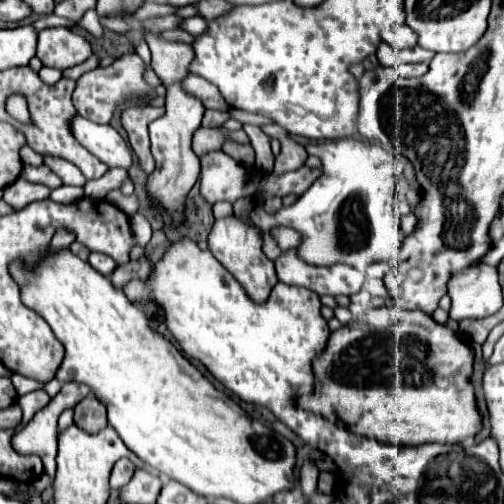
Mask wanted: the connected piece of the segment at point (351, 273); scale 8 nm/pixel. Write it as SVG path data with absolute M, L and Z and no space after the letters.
M287 250L275 262L277 276L283 284L303 286L303 288L309 288L317 294L351 296L351 294L359 292L359 288L365 282L365 274L355 270L355 268L349 268L343 264L311 266L311 264L305 264L303 260L297 260L295 256L297 256L297 252Z

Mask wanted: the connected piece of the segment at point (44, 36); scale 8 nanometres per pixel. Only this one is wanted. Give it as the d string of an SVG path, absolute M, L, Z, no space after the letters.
M45 28L39 32L37 58L43 66L55 66L59 70L85 62L91 56L91 44L69 28Z

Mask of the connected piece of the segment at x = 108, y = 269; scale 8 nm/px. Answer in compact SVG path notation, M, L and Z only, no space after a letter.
M95 252L95 254L89 254L89 264L101 272L103 276L109 276L113 272L113 268L117 266L113 258L109 258L107 254L101 254L101 252Z

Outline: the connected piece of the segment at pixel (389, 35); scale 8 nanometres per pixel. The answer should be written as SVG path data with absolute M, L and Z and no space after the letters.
M395 24L389 30L383 30L383 40L387 40L395 50L403 50L403 48L413 48L417 44L413 30L407 24Z

